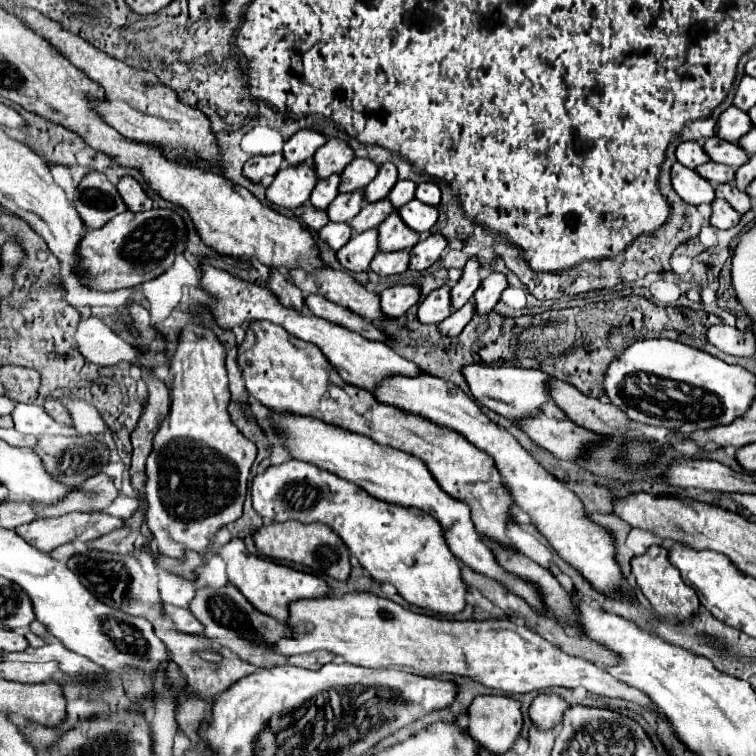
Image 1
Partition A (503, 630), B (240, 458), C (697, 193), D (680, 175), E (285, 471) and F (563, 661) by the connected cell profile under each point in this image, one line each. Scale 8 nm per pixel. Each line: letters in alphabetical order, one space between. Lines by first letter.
A F
B
C D
E

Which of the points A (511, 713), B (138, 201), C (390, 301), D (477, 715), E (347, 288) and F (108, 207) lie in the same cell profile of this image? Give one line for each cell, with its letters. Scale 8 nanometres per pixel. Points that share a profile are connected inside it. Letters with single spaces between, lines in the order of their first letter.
A D
B
C
E
F

